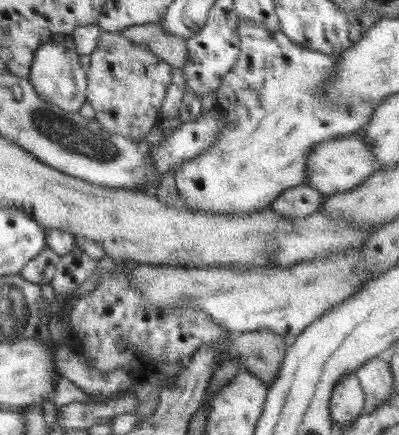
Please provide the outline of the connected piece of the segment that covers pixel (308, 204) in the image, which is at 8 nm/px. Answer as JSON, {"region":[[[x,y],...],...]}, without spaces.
{"region":[[[302,184],[285,190],[268,207],[282,218],[299,218],[318,211],[326,197],[319,190]]]}

